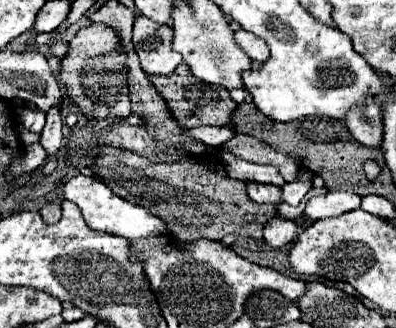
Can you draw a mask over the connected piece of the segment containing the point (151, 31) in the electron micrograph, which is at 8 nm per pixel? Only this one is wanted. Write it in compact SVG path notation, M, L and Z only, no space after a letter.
M137 16L133 26L133 46L141 60L143 70L153 74L173 74L181 64L181 54L171 48L173 28L149 20L147 16Z

